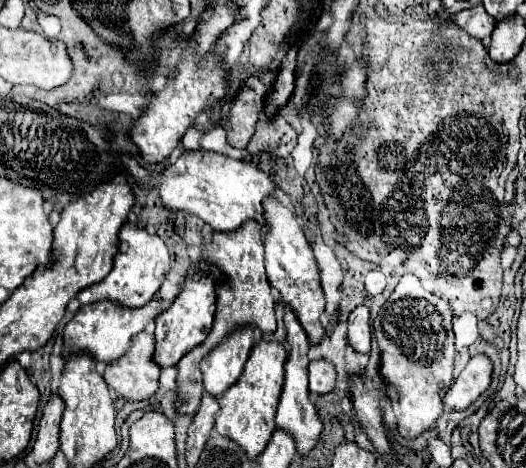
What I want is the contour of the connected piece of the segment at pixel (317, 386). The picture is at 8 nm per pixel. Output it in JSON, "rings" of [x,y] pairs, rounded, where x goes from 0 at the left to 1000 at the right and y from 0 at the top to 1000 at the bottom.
{"rings":[[[597,769],[589,778],[589,799],[586,803],[589,803],[589,838],[597,846],[635,833],[639,791],[624,769]]]}

